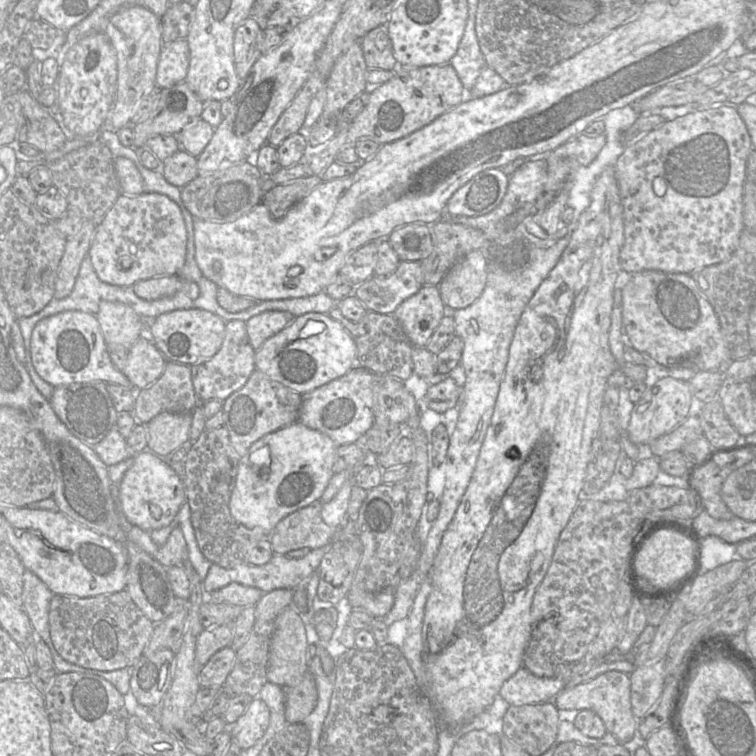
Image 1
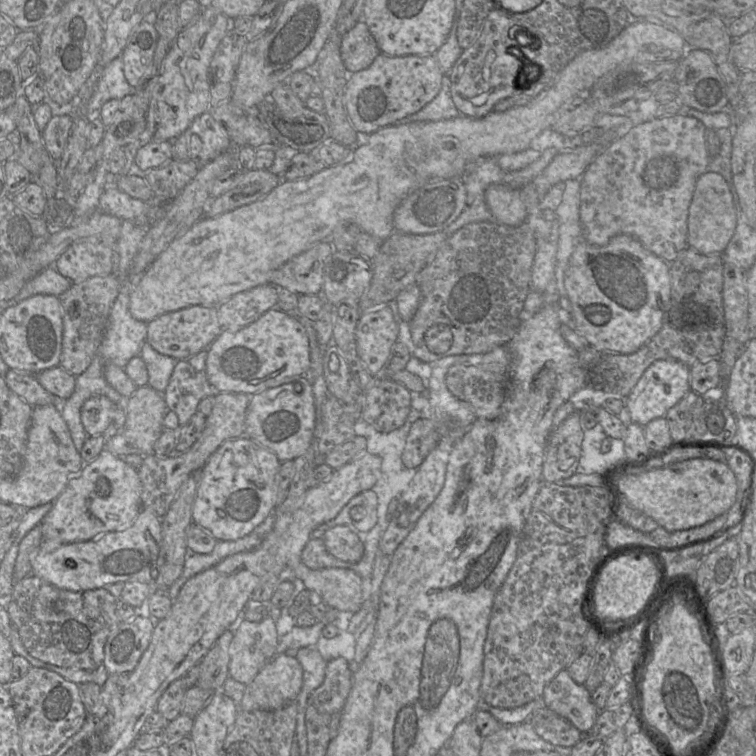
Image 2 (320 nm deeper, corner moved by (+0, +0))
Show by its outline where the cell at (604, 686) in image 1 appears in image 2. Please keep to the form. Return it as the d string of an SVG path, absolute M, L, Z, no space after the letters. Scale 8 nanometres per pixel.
M567 670L559 672L546 685L542 697L545 707L568 720L583 734L591 730L600 712L591 701L591 693L583 684L576 683Z

